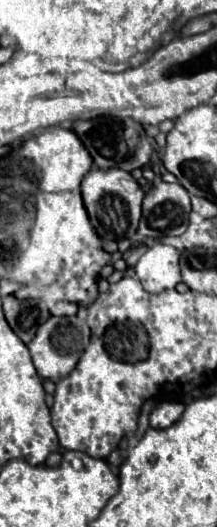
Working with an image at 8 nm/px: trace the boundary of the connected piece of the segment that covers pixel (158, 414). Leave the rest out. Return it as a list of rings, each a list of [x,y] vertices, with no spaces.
[[[177,401],[161,403],[151,413],[151,427],[157,427],[157,429],[171,427],[183,415],[183,411],[185,411],[183,403],[177,403]]]

